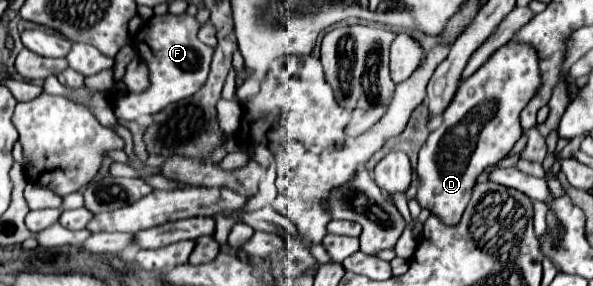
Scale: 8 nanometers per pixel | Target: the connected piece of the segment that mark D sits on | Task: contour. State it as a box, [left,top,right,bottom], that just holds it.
[416,41,542,227]

